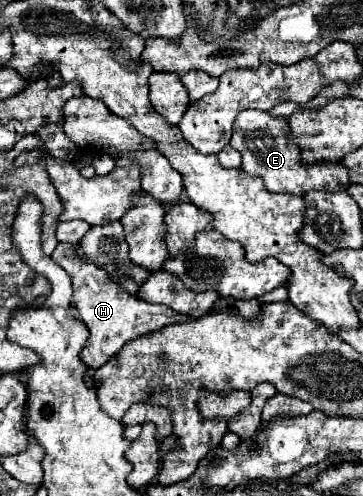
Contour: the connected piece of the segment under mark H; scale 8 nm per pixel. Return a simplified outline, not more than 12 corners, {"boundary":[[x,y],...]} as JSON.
{"boundary":[[79,245],[51,259],[89,329],[81,361],[99,369],[127,341],[189,321],[121,291]]}

